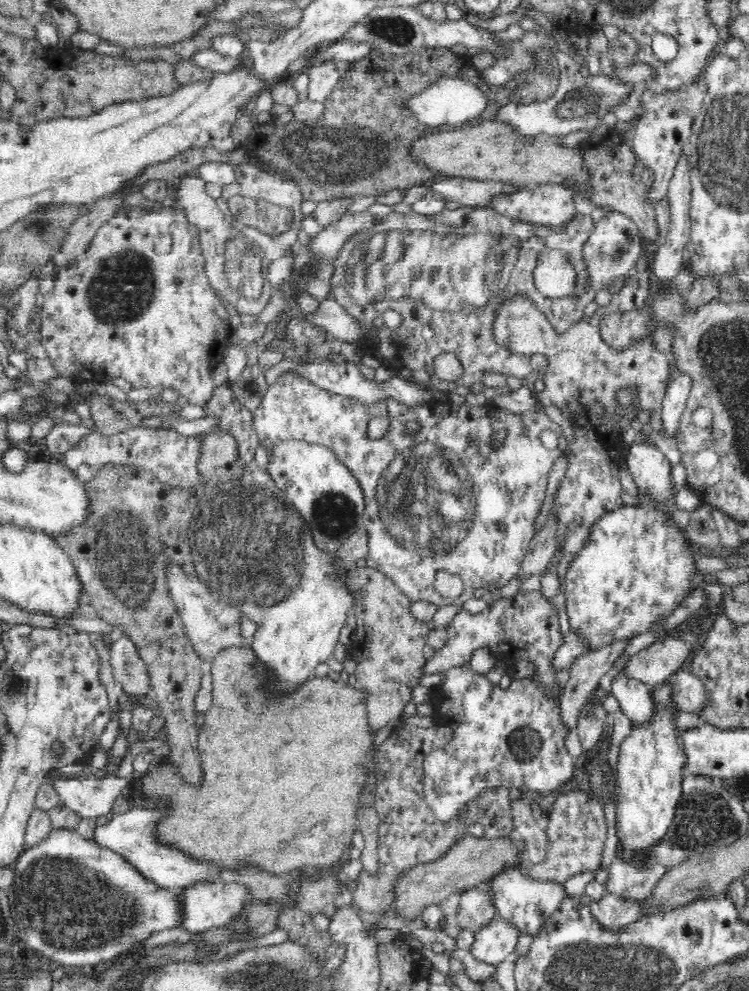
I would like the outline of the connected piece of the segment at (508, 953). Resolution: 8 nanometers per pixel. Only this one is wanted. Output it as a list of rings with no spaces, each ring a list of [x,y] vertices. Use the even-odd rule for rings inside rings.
[[[497,916],[488,926],[476,932],[476,940],[470,951],[476,959],[486,964],[498,965],[512,957],[520,935],[520,929],[512,921]]]

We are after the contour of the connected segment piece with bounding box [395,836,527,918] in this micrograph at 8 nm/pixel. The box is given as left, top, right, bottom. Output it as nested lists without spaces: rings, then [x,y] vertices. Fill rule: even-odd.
[[[466,836],[462,840],[458,840],[448,854],[444,854],[442,858],[438,858],[430,864],[418,864],[416,868],[404,872],[399,878],[397,883],[397,888],[395,889],[398,902],[396,902],[396,909],[398,909],[398,914],[402,916],[407,915],[410,918],[418,917],[423,908],[428,905],[433,905],[434,903],[441,903],[443,900],[450,898],[451,896],[456,896],[458,893],[466,891],[472,886],[480,883],[489,883],[498,876],[502,870],[506,868],[514,868],[514,866],[527,864],[526,855],[526,844],[522,842],[521,839],[512,839],[510,836],[506,837],[494,837],[493,839],[488,839],[486,836],[476,838]]]

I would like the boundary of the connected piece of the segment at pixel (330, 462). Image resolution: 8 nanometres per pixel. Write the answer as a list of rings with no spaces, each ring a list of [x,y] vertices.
[[[298,440],[278,442],[265,472],[274,478],[288,503],[310,526],[311,536],[322,550],[338,552],[346,539],[363,526],[364,491],[346,463],[328,447]]]

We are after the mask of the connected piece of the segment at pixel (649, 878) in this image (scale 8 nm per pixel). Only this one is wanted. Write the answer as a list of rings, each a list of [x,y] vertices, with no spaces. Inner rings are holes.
[[[632,860],[614,862],[610,866],[608,890],[625,898],[650,899],[660,880],[666,874],[666,866],[660,864],[638,867]]]

